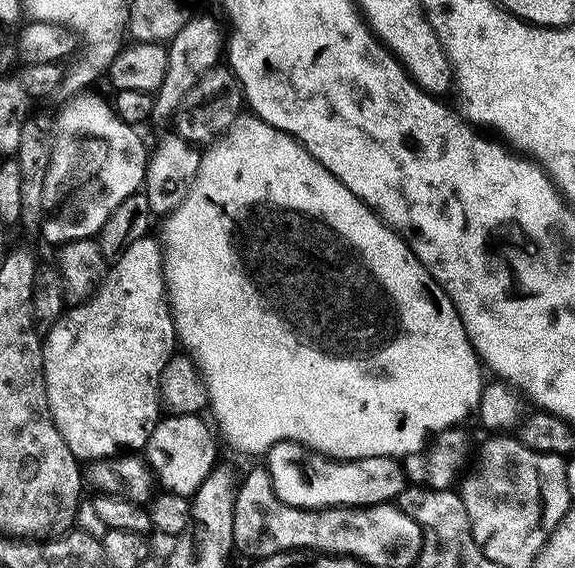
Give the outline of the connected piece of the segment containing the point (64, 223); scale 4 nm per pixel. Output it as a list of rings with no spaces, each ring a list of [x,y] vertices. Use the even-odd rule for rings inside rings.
[[[86,92],[70,99],[66,106],[57,122],[59,134],[53,142],[51,168],[48,169],[44,192],[44,224],[40,229],[41,236],[55,248],[98,237],[111,213],[123,201],[142,191],[151,157],[149,148],[138,135],[140,133],[117,113],[110,101],[108,103],[93,92]]]

